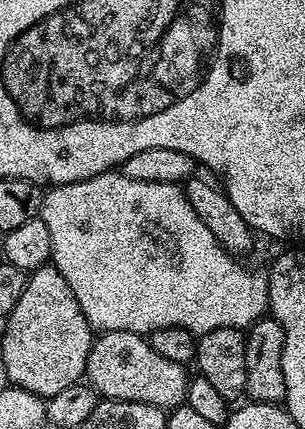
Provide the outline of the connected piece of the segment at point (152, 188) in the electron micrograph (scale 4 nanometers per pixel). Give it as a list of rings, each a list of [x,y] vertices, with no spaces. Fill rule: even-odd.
[[[111,172],[49,189],[43,193],[40,216],[52,232],[52,264],[68,280],[91,331],[123,330],[148,336],[153,330],[176,326],[201,336],[221,326],[249,328],[267,313],[267,271],[249,270],[245,261],[226,251],[200,220],[181,185],[132,180]]]

